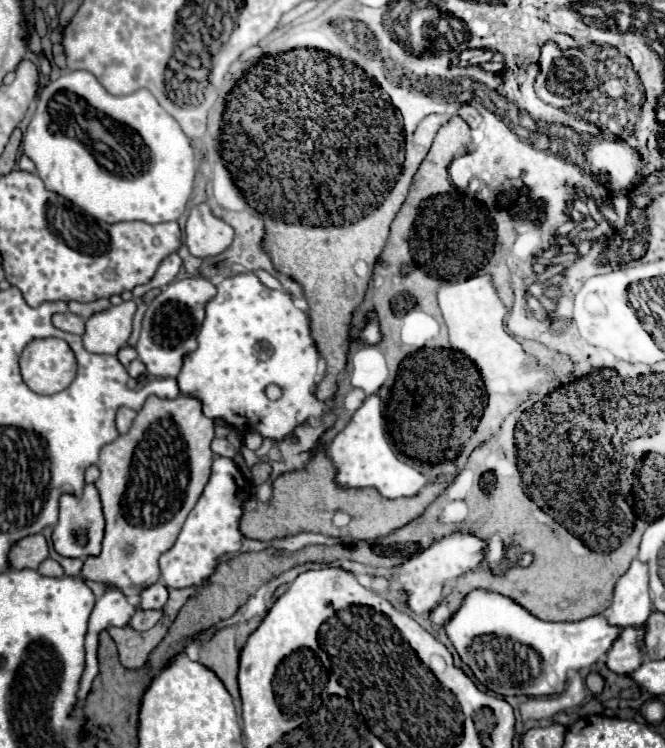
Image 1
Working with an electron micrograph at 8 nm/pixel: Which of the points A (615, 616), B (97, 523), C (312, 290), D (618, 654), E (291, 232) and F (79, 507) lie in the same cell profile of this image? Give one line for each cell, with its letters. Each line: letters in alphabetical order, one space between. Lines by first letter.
A
B F
C E
D

